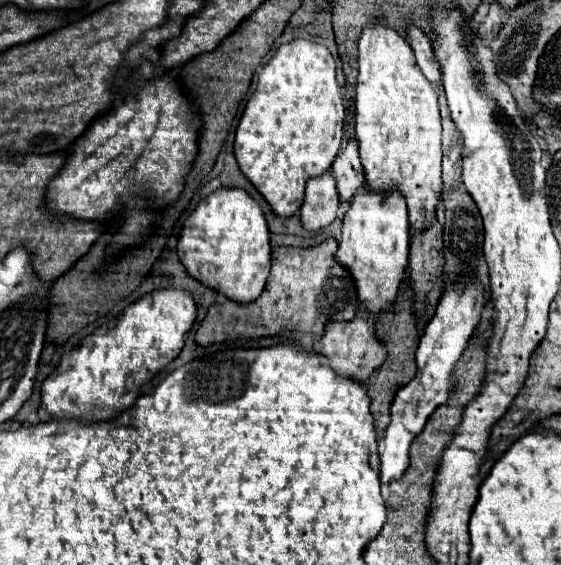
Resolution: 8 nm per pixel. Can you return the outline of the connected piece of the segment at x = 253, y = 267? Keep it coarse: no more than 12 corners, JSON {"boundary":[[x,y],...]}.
{"boundary":[[243,188],[187,216],[187,272],[239,302],[271,268],[269,228]]}

